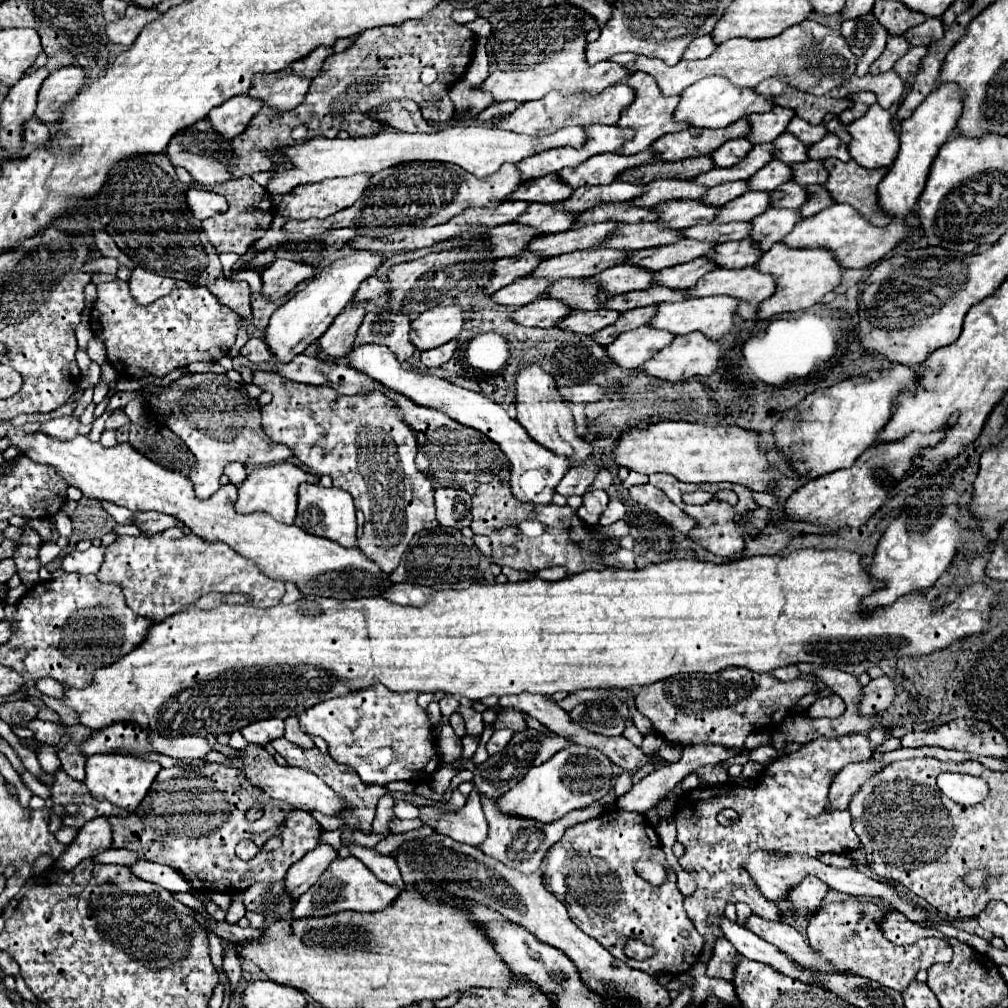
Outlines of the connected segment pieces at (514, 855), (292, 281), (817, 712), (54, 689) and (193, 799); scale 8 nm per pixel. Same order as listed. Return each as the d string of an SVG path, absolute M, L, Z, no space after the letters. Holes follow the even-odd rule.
M481 794L481 802L483 802L483 812L485 812L485 818L489 822L489 838L481 844L481 850L497 860L501 860L503 864L511 866L511 868L517 868L525 874L531 874L535 872L539 866L541 866L541 860L545 856L545 852L563 838L565 830L569 826L575 826L577 822L583 822L583 820L589 820L597 814L603 812L603 806L601 804L595 804L595 806L589 806L585 810L575 810L575 812L569 812L563 820L557 820L557 822L533 822L531 818L521 818L521 816L511 816L511 814L503 814L497 806L497 798L487 798L485 794Z
M277 258L261 274L261 278L263 278L261 294L265 298L269 298L269 300L283 298L299 282L303 282L307 278L313 278L313 276L315 276L315 266L293 262L293 260L285 260L285 258Z
M831 694L827 698L819 698L815 704L811 704L807 708L807 714L811 718L821 718L821 716L825 716L825 718L839 718L843 712L845 712L845 702L837 694Z
M41 678L41 680L37 680L37 682L35 682L35 688L37 688L39 692L43 692L45 696L55 696L55 698L63 696L61 682L57 682L57 680L53 680L53 678Z
M205 764L205 766L173 766L173 768L163 768L149 794L145 796L145 800L137 806L135 812L123 812L121 808L113 806L111 802L105 800L95 800L87 786L79 780L73 780L67 772L57 770L51 776L55 778L55 782L47 784L51 788L51 800L53 804L77 804L79 812L77 816L63 816L65 826L75 826L81 828L83 824L87 824L89 820L105 814L111 818L113 824L113 848L129 848L133 852L139 854L139 858L143 860L151 860L151 862L159 862L159 864L167 864L171 868L175 868L177 872L181 872L185 876L185 880L191 884L191 888L195 892L201 894L209 894L209 892L225 892L225 894L235 894L245 890L247 886L255 884L255 882L279 882L285 878L285 872L289 870L291 864L295 864L297 860L301 860L309 850L313 850L317 846L317 836L321 832L319 822L309 814L309 812L301 812L301 810L281 810L279 804L275 800L271 800L265 792L259 790L259 794L251 792L251 788L247 788L247 784L241 784L239 774L241 770L235 768L227 768L221 764ZM253 806L263 806L263 816L255 822L247 822L245 820L245 812ZM277 834L281 836L281 848L271 850L271 852L259 852L253 860L243 862L241 858L237 858L235 854L235 846L239 844L241 838L249 838L253 840L259 848L263 848L263 844Z

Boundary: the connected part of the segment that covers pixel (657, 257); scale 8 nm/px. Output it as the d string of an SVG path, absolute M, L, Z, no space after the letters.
M681 238L675 244L655 246L645 250L635 250L629 254L629 264L647 268L647 270L663 270L667 266L677 266L683 262L691 262L713 250L715 242L697 242L693 238Z

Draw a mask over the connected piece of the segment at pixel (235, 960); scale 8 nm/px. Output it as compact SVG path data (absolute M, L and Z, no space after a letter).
M227 940L227 954L223 956L223 970L227 972L231 986L235 988L241 980L241 958L237 956L237 946Z

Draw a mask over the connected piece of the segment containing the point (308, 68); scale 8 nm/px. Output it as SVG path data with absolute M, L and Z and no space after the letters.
M321 46L317 50L313 50L311 54L307 54L305 58L297 60L291 64L291 68L297 72L297 74L305 74L307 78L315 78L321 70L321 64L327 56L333 54L333 48L327 48L327 46Z

